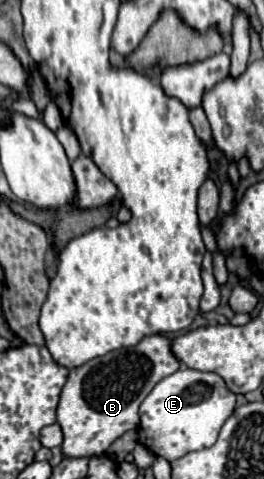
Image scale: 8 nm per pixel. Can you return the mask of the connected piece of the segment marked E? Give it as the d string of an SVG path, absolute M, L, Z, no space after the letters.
M179 369L161 379L143 399L139 409L139 443L147 445L147 449L159 457L165 457L167 461L179 459L185 453L211 447L217 441L223 423L233 415L233 409L235 393L217 373Z

